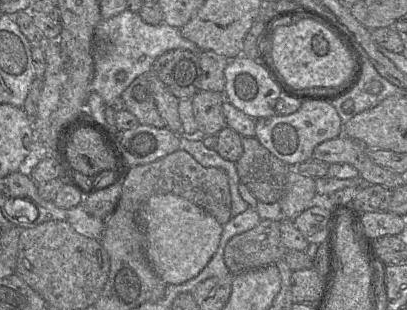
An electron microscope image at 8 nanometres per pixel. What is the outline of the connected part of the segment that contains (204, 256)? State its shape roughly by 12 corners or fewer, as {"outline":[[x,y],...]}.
{"outline":[[174,194],[140,209],[145,253],[167,284],[196,277],[223,226]]}

